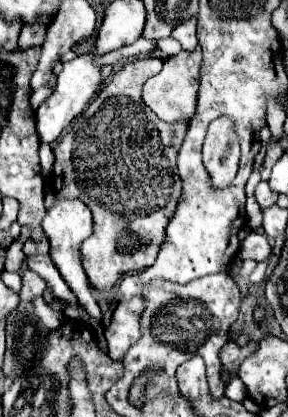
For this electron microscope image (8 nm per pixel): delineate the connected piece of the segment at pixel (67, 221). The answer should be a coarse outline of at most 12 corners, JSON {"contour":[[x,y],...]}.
{"contour":[[56,200],[42,222],[50,258],[90,316],[102,316],[82,268],[92,212]]}

